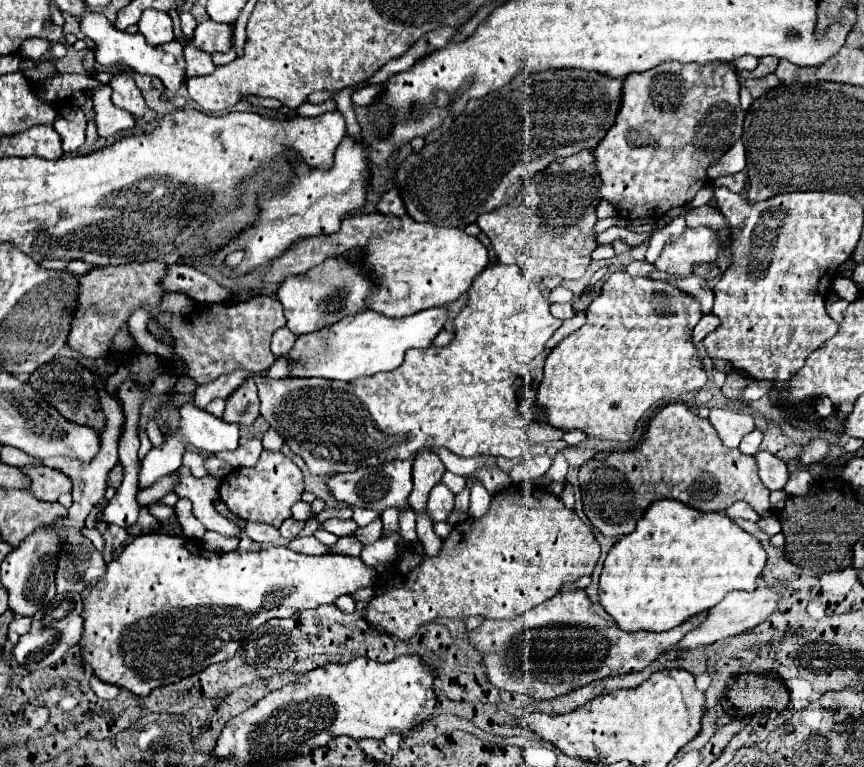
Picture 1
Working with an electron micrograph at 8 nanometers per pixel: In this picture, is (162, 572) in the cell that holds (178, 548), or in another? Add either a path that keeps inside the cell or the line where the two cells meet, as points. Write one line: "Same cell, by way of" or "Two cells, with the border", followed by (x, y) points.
Same cell, by way of (172, 561)

